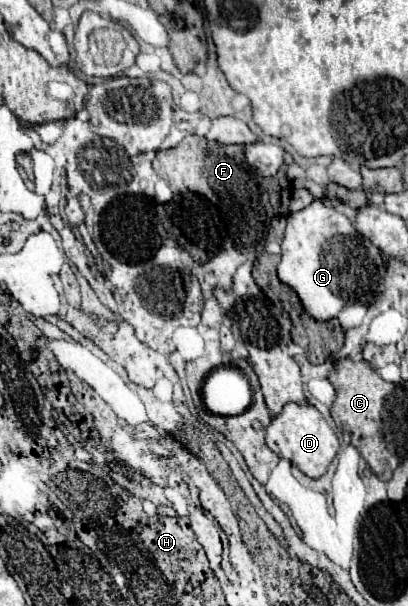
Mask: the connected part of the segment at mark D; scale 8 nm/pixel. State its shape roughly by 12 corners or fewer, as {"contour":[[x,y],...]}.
{"contour":[[286,404],[266,444],[308,478],[324,476],[340,442],[310,404]]}

